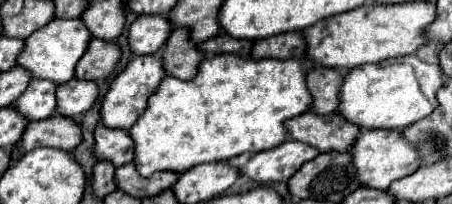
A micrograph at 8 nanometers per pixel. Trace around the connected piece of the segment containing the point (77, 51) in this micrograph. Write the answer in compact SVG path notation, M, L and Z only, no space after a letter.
M53 19L25 39L25 47L17 57L17 65L25 67L33 79L53 79L53 83L65 83L73 77L75 63L85 53L89 39L91 35L81 19Z

